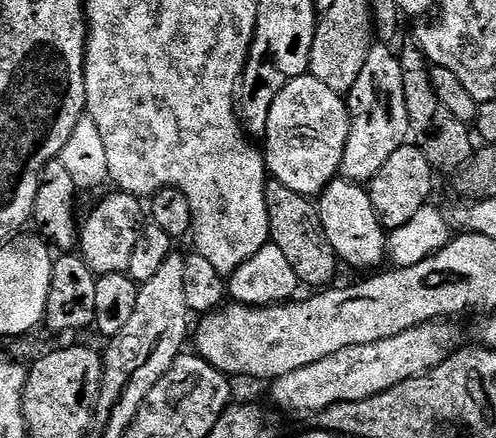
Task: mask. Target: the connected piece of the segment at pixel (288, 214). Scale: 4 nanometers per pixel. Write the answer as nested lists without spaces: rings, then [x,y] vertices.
[[[273,178],[266,181],[266,201],[268,202],[268,226],[270,243],[274,244],[288,258],[292,270],[296,270],[299,285],[310,287],[310,290],[325,290],[335,283],[334,275],[340,269],[340,261],[332,250],[332,242],[324,234],[320,222],[317,203],[311,197],[296,194],[288,190],[284,182]]]

